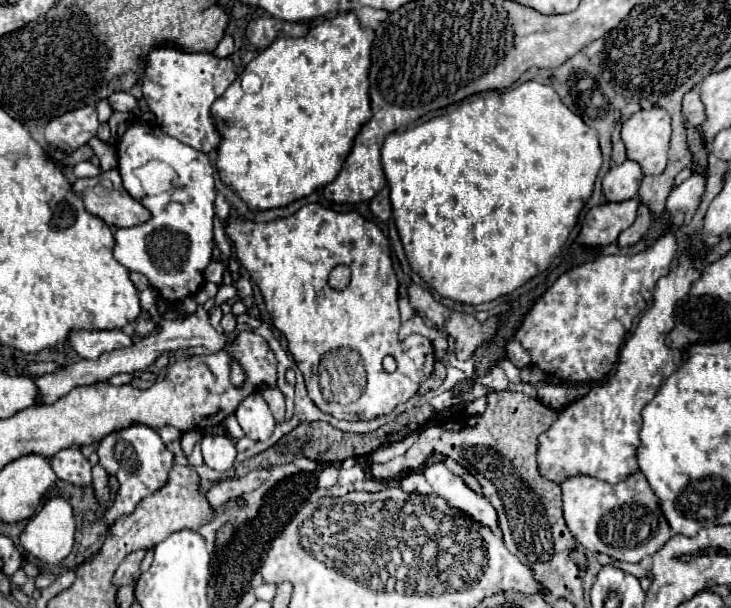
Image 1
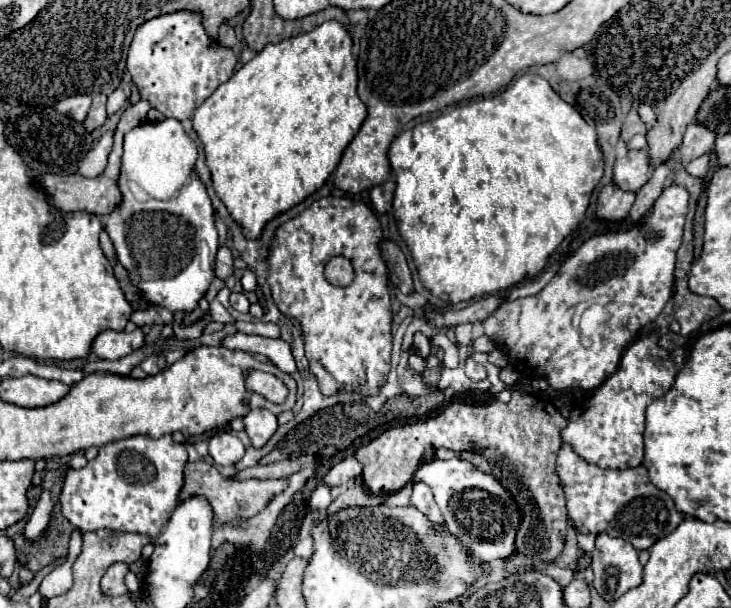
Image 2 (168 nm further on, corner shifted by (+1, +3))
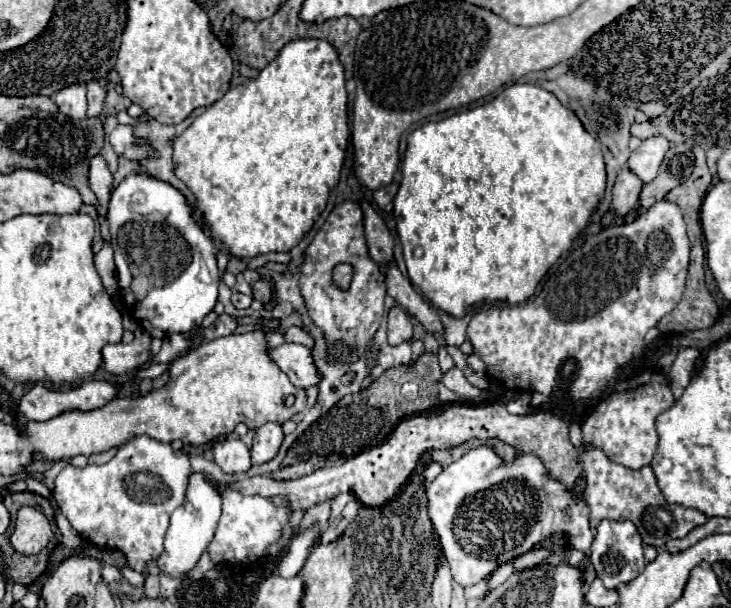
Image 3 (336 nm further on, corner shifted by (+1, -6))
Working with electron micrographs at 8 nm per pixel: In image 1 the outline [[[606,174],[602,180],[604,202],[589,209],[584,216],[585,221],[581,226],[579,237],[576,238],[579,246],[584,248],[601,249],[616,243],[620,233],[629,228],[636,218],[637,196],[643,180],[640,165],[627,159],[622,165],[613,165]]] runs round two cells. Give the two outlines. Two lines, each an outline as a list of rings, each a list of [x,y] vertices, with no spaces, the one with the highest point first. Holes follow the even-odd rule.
[[[627,159],[622,165],[613,165],[606,174],[602,180],[604,202],[621,203],[637,198],[643,180],[638,163]]]
[[[634,198],[621,203],[603,202],[589,209],[576,242],[590,249],[601,249],[616,243],[620,233],[634,223],[637,203],[637,198]]]

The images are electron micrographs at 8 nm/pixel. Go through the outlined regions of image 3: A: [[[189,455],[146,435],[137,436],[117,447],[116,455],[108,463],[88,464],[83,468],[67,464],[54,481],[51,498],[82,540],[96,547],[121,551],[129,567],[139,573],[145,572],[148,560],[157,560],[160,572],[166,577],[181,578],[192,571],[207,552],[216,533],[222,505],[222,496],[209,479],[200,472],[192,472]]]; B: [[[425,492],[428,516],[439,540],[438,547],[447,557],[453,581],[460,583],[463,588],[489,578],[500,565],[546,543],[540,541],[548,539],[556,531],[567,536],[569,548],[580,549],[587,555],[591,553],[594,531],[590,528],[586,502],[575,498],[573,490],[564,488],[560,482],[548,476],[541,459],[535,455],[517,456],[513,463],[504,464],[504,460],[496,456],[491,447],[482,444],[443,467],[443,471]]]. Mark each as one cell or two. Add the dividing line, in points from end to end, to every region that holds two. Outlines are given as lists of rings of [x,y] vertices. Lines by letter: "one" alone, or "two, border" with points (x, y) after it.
A: two, border (192, 472), (188, 477), (183, 502), (169, 515), (162, 543), (163, 551), (157, 560)
B: one

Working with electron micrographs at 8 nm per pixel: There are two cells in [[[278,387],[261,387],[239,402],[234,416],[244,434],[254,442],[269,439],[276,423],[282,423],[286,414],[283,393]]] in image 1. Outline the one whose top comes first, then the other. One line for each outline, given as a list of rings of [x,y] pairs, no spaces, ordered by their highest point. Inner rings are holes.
[[[261,387],[258,392],[261,392],[263,399],[265,399],[276,423],[282,423],[286,414],[286,405],[283,393],[279,391],[278,387]]]
[[[261,392],[242,398],[234,416],[237,417],[244,434],[254,442],[269,439],[276,426],[275,418]]]

